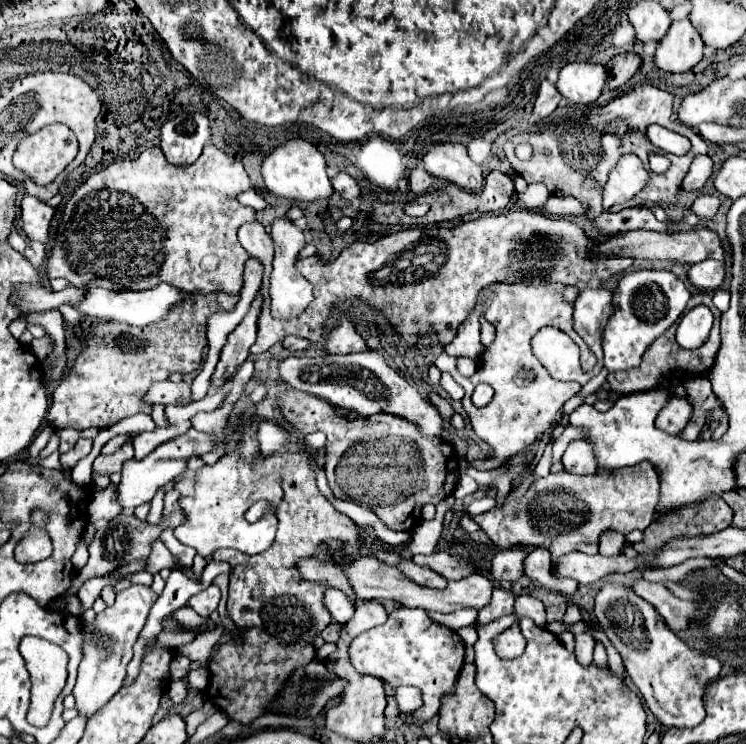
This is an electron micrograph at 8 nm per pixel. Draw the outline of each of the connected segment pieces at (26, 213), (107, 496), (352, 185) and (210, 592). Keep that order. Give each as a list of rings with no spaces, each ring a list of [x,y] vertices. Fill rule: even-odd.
[[[25,194],[21,200],[19,226],[31,240],[47,242],[47,238],[49,238],[47,230],[49,230],[49,222],[53,218],[53,212],[55,212],[55,208],[47,206],[45,202],[41,202],[35,196]]]
[[[109,486],[105,490],[95,490],[87,504],[87,518],[89,523],[99,519],[112,520],[121,512],[121,506],[115,498],[115,488]]]
[[[339,172],[335,178],[331,178],[331,184],[333,184],[335,192],[339,192],[343,198],[347,198],[347,200],[359,198],[359,186],[349,174]]]
[[[211,584],[211,586],[209,586],[209,588],[205,588],[201,594],[191,596],[189,606],[191,606],[199,616],[209,618],[209,616],[211,616],[211,612],[215,612],[215,610],[217,610],[219,600],[221,600],[221,590],[219,590],[215,584]]]

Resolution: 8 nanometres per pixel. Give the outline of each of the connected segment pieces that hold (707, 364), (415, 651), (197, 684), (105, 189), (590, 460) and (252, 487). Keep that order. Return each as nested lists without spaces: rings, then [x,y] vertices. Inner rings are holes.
[[[701,292],[701,294],[695,294],[691,296],[691,300],[687,303],[686,312],[699,306],[699,304],[705,304],[713,310],[715,314],[715,324],[711,328],[711,336],[709,340],[695,348],[695,350],[685,350],[677,344],[675,340],[675,332],[677,332],[677,326],[680,322],[680,319],[673,324],[665,334],[661,334],[653,344],[649,344],[649,348],[645,350],[645,356],[641,358],[641,364],[637,368],[629,368],[629,370],[617,370],[617,372],[611,372],[607,376],[607,382],[611,384],[611,390],[613,392],[619,392],[619,394],[633,394],[633,392],[645,392],[645,390],[653,390],[661,380],[665,380],[671,372],[677,372],[677,370],[683,370],[685,374],[689,376],[701,376],[705,374],[711,366],[713,366],[713,360],[715,360],[715,354],[719,350],[719,318],[721,318],[721,312],[715,308],[713,300],[711,300],[711,294],[707,292]]]
[[[397,608],[389,614],[389,620],[361,636],[353,638],[349,646],[349,660],[361,674],[377,676],[383,682],[395,686],[415,686],[421,690],[423,706],[417,708],[415,720],[431,720],[441,706],[441,696],[453,694],[457,676],[463,666],[465,644],[457,632],[433,622],[425,610]]]
[[[198,668],[195,670],[190,670],[187,675],[188,684],[199,691],[207,688],[210,680],[209,672]]]
[[[207,144],[203,148],[203,154],[199,156],[197,162],[189,164],[189,166],[173,166],[165,160],[161,148],[149,148],[145,152],[141,152],[141,156],[137,160],[123,160],[123,162],[115,162],[111,166],[107,166],[105,170],[93,174],[87,178],[87,182],[77,190],[73,192],[73,196],[63,204],[63,210],[61,210],[61,220],[57,224],[57,230],[55,230],[55,238],[53,238],[53,246],[47,254],[47,260],[45,260],[45,270],[47,270],[47,276],[49,278],[65,278],[69,284],[73,284],[75,288],[89,288],[89,286],[99,286],[99,288],[109,288],[109,290],[149,290],[155,286],[155,276],[161,280],[161,282],[167,282],[167,284],[173,284],[177,288],[181,288],[183,292],[189,292],[189,294],[209,294],[209,292],[229,292],[229,294],[237,294],[241,290],[241,274],[243,274],[243,264],[247,262],[249,254],[245,252],[245,248],[239,244],[237,240],[237,230],[245,224],[245,222],[251,222],[255,220],[255,210],[253,208],[247,208],[247,206],[241,206],[235,196],[243,190],[249,190],[251,188],[251,182],[249,182],[249,176],[243,168],[243,164],[231,156],[227,156],[225,152],[221,152],[217,146],[213,144]]]
[[[573,440],[562,456],[564,469],[578,475],[591,475],[597,471],[597,463],[591,447],[585,440]]]
[[[253,420],[251,426],[243,432],[243,438],[233,452],[225,454],[214,466],[202,467],[195,477],[195,492],[191,496],[181,496],[179,504],[187,514],[187,522],[175,528],[175,538],[183,544],[197,550],[199,556],[211,556],[215,550],[233,548],[243,554],[259,554],[273,544],[277,532],[277,518],[273,514],[265,514],[255,524],[245,522],[245,510],[257,502],[267,500],[277,504],[283,496],[281,476],[261,476],[255,470],[255,464],[263,460],[257,444],[259,422]]]

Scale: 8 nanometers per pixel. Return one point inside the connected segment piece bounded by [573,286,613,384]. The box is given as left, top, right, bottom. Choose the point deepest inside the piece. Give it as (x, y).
(593, 308)

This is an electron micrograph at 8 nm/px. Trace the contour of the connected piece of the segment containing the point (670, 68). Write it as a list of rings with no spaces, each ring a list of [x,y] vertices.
[[[685,18],[685,20],[675,20],[675,22],[669,26],[665,38],[663,38],[663,40],[659,42],[659,46],[657,46],[655,64],[657,64],[661,70],[665,70],[665,72],[687,72],[687,70],[691,70],[691,68],[703,58],[703,48],[705,48],[705,44],[703,44],[701,36],[695,32],[693,24],[691,24],[687,18]]]

